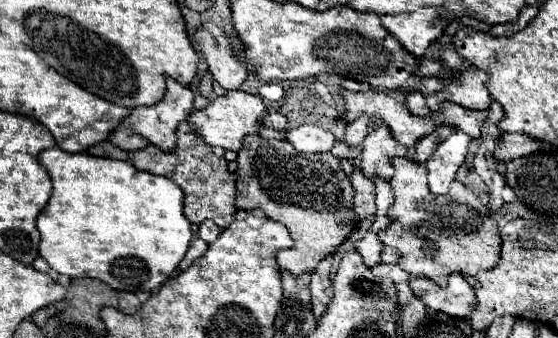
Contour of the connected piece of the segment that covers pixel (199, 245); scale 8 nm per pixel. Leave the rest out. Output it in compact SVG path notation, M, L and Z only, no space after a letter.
M195 237L195 239L191 241L189 249L187 249L187 255L185 255L185 257L183 257L183 261L179 263L179 269L181 269L181 271L185 271L185 269L187 269L187 267L197 259L197 257L201 257L201 255L207 251L207 247L209 247L209 245L207 245L203 239Z

